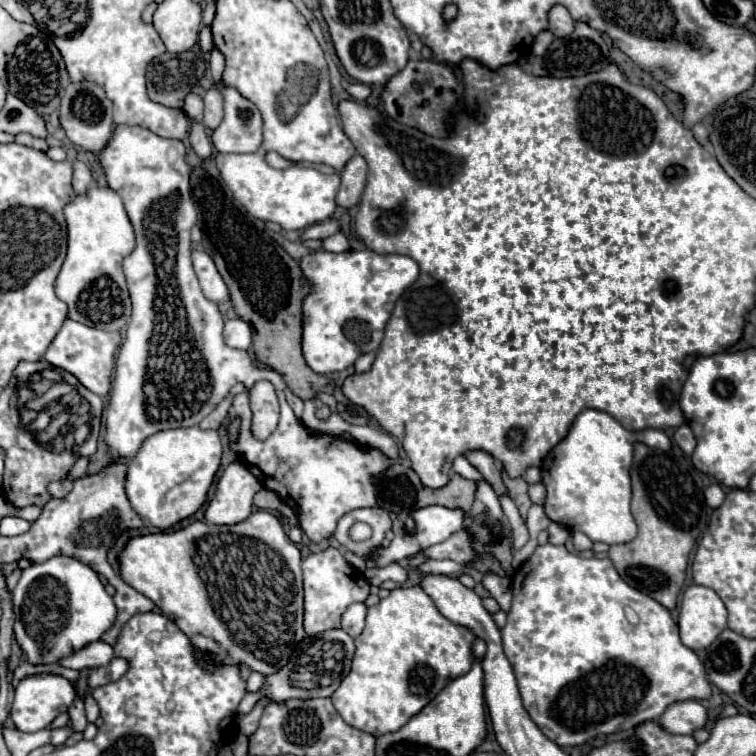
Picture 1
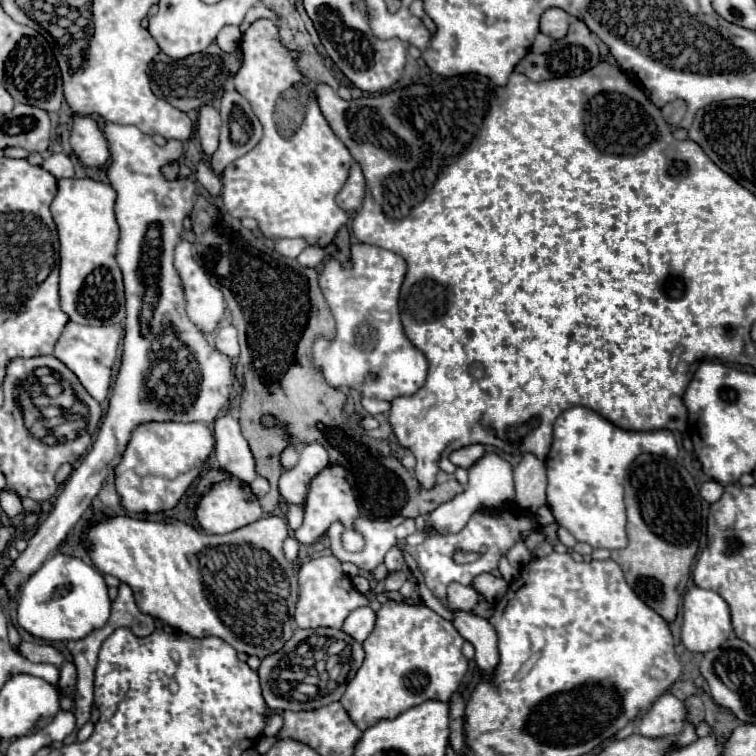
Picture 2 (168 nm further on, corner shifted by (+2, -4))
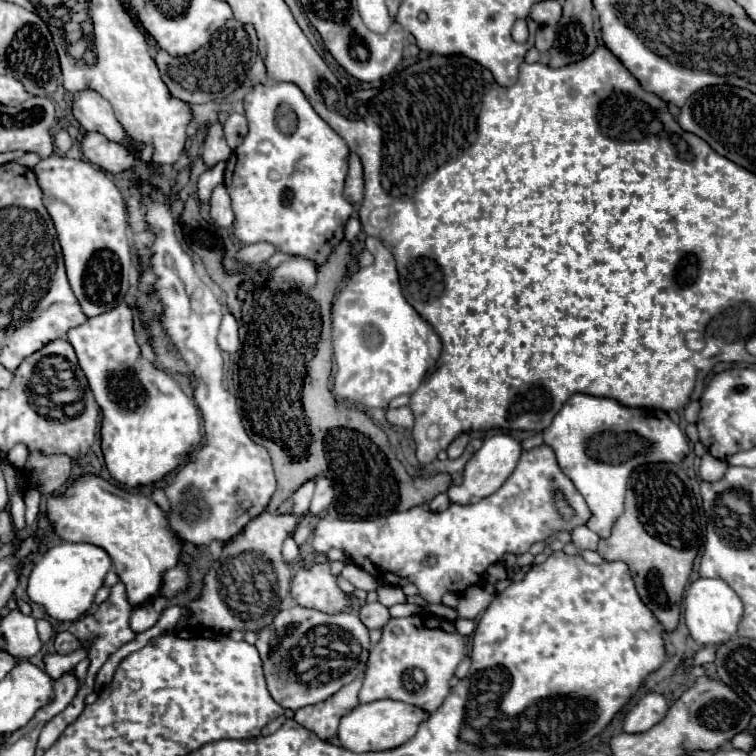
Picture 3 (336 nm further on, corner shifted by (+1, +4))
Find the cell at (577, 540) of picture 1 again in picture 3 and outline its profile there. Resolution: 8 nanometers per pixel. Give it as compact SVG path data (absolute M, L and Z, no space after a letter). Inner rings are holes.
M577 526L573 532L571 532L571 540L573 544L579 548L579 550L595 550L597 544L599 544L599 536L595 532L591 532L587 526Z

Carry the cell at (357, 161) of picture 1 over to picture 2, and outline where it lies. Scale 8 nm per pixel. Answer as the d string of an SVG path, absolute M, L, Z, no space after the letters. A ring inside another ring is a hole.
M352 162L350 176L348 176L342 192L336 196L336 202L342 210L352 212L362 206L362 200L364 200L364 174L362 174L362 168L356 162Z

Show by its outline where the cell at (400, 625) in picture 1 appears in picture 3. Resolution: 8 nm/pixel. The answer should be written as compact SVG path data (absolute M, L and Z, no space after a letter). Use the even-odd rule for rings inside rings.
M413 616L389 618L389 622L381 628L379 642L369 652L359 702L367 704L381 698L391 698L415 704L427 712L435 712L449 694L449 682L463 658L465 640L449 620L443 620L443 628L427 628L415 626Z

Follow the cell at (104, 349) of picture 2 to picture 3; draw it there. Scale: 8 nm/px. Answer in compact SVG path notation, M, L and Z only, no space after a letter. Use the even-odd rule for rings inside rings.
M127 304L71 328L67 342L71 342L103 410L101 448L113 480L127 488L155 484L199 448L203 440L199 410L181 390L179 382L153 362L141 358L133 336L133 310Z

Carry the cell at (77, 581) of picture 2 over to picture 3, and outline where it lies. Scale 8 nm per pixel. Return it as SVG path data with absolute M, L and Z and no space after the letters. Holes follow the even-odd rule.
M63 542L49 548L33 566L29 576L29 600L39 604L51 618L59 622L73 622L85 614L95 600L97 590L103 586L105 574L111 570L109 554L93 544Z

